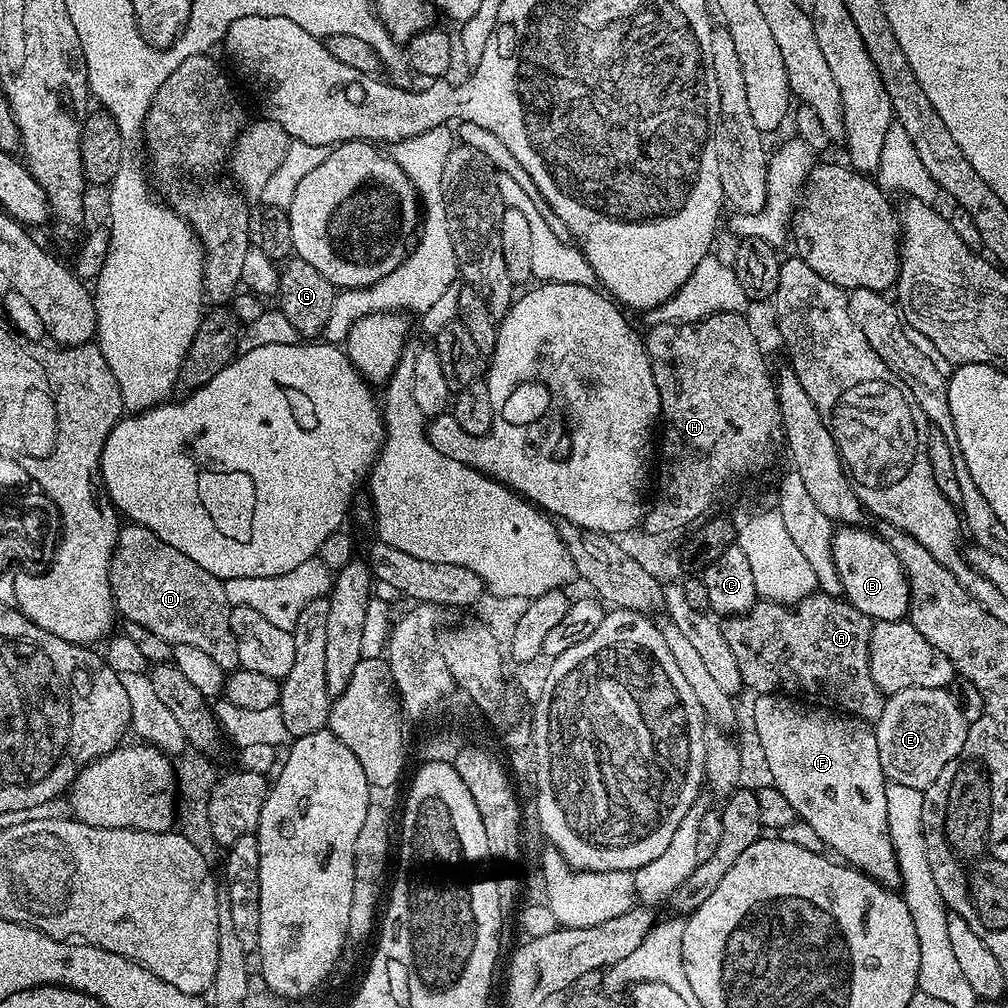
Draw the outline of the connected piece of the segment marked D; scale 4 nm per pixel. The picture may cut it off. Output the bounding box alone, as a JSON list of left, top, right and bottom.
[108,522,240,670]

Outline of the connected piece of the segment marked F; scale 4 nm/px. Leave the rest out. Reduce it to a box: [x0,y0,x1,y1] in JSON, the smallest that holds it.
[752,694,900,890]

